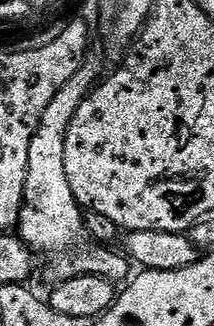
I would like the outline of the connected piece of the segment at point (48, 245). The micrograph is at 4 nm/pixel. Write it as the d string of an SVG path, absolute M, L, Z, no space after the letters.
M94 57L87 58L80 73L76 73L76 77L72 77L72 81L68 81L68 85L64 85L64 89L60 89L56 97L52 97L48 109L44 109L44 117L40 117L36 133L32 133L32 145L28 145L28 181L16 234L31 251L39 256L46 255L55 280L71 279L77 275L95 275L118 285L131 278L132 264L125 254L117 255L116 252L109 251L109 246L99 245L88 236L84 208L72 193L72 185L68 185L68 172L64 170L64 140L68 137L68 125L72 125L76 109L84 105L99 82L103 74L101 71L102 67Z

